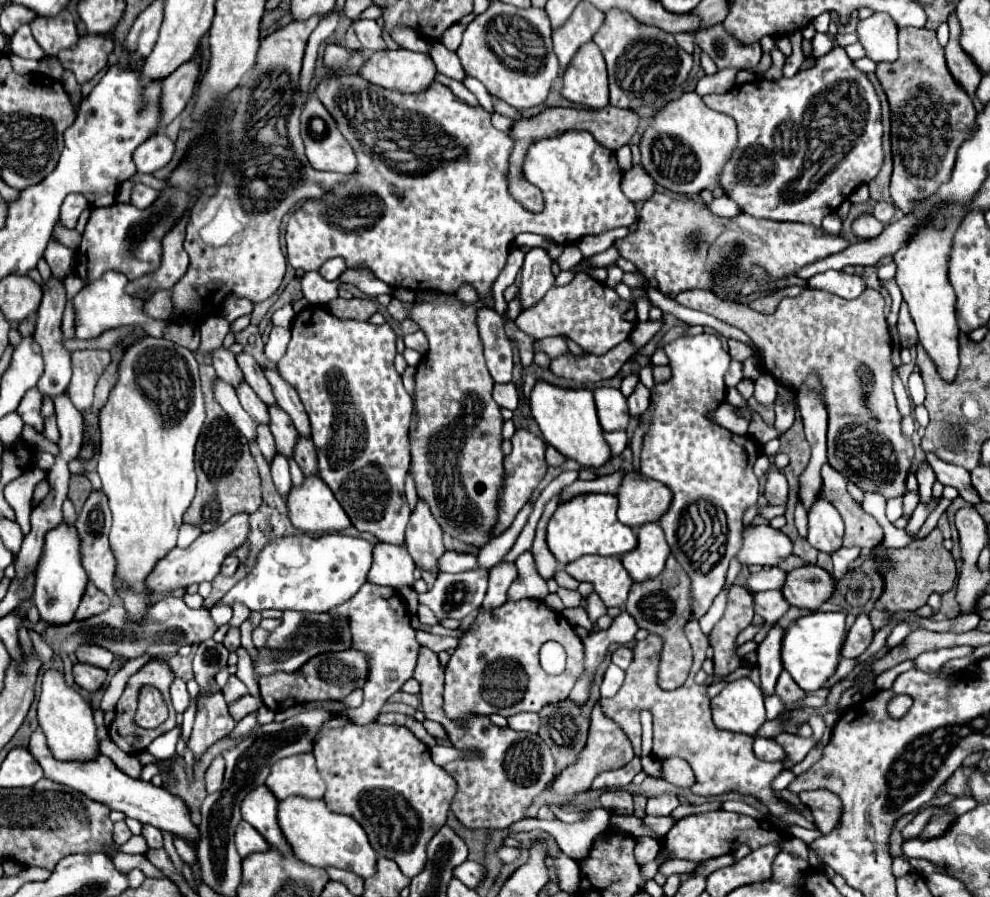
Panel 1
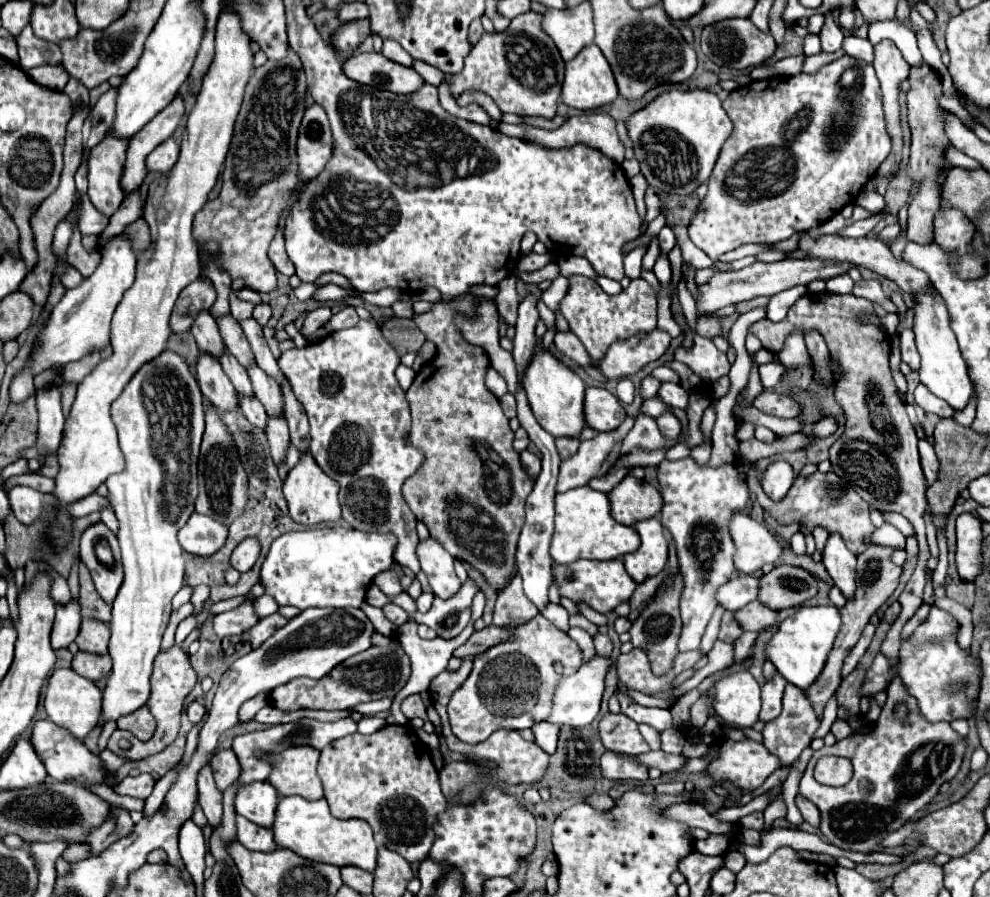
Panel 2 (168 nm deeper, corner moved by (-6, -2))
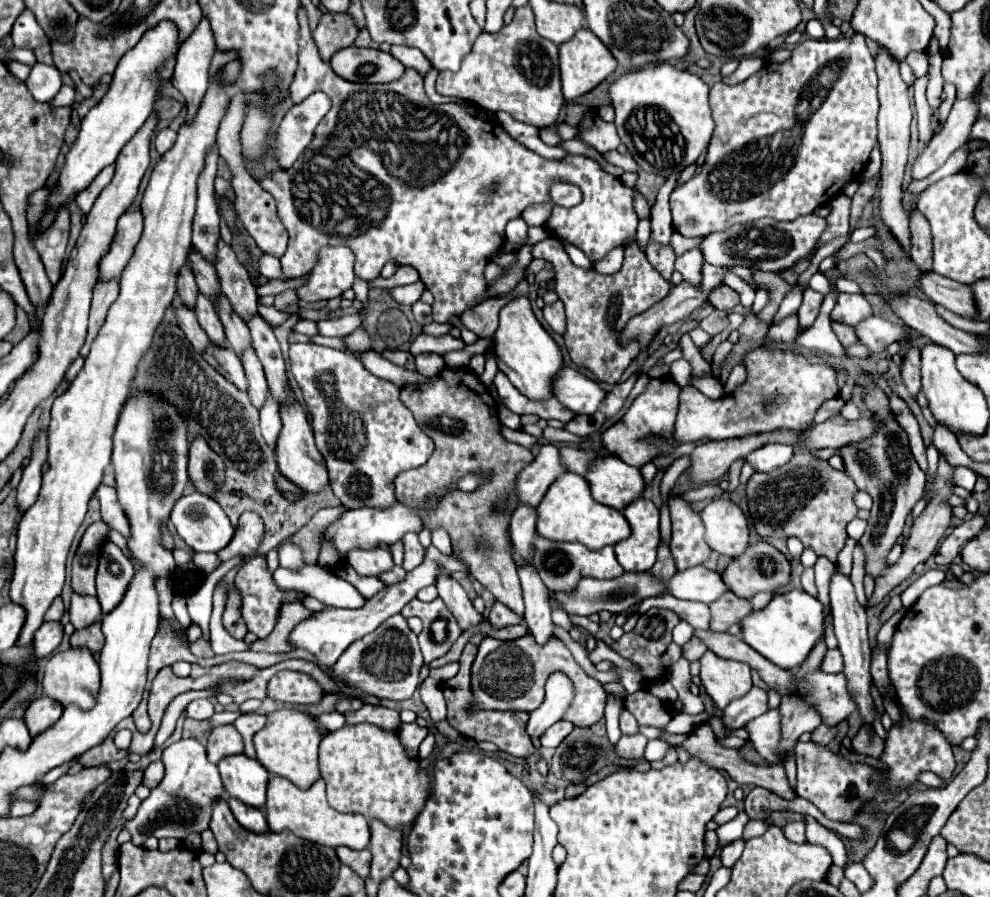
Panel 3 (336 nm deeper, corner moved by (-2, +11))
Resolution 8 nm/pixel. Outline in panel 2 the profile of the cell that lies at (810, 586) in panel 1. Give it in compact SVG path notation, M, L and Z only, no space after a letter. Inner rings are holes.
M778 565L762 577L760 601L772 609L800 607L818 593L818 579L802 567Z

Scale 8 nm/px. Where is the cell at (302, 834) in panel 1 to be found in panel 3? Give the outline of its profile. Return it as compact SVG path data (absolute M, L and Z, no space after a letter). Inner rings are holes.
M270 776L268 798L266 798L264 810L266 810L268 828L272 832L282 832L288 828L290 832L294 832L296 836L300 836L304 840L312 840L312 842L332 846L332 848L348 846L354 850L362 850L370 842L370 830L368 830L368 822L364 816L342 814L328 806L326 784L322 778L316 780L308 790L300 790L298 786L294 786L290 780L286 780L282 776Z

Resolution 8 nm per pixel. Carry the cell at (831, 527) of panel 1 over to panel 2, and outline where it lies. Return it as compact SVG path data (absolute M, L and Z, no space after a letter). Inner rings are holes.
M830 533L822 553L822 563L826 565L834 585L840 587L840 591L850 599L856 589L856 555L846 549L840 533Z

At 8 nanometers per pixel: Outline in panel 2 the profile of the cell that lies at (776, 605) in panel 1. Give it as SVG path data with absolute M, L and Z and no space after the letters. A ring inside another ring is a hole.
M752 601L744 609L736 611L736 619L744 627L744 631L760 631L776 623L778 611L770 609L762 601Z

